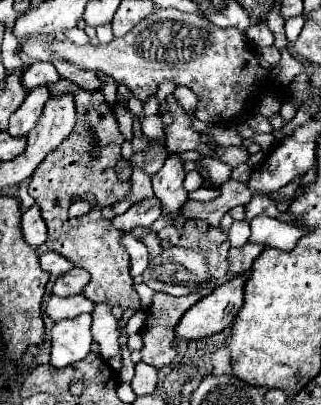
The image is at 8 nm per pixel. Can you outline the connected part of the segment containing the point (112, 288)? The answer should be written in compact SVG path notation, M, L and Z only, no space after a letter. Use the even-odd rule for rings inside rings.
M60 79L58 83L50 83L46 87L50 91L50 97L62 97L66 93L76 97L78 109L78 121L70 137L56 151L50 152L30 177L28 193L34 197L48 225L46 245L48 249L68 257L76 267L82 267L92 275L90 283L84 287L84 297L94 303L104 301L108 305L120 305L122 309L134 307L138 311L140 299L132 285L128 253L122 247L122 231L116 229L112 221L104 219L100 213L106 205L122 201L132 187L132 181L122 181L116 171L116 163L122 159L120 147L124 143L118 121L100 91L86 91L66 79ZM92 149L98 151L92 153ZM54 153L64 153L60 155L64 159L54 159ZM76 199L90 199L94 205L88 213L80 217L70 217L68 207Z

